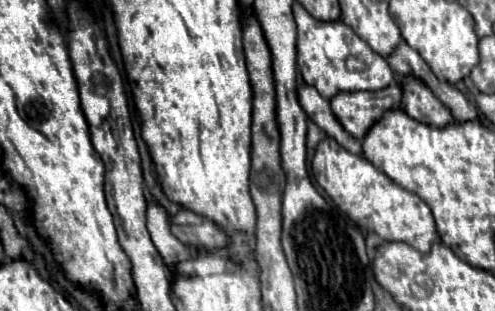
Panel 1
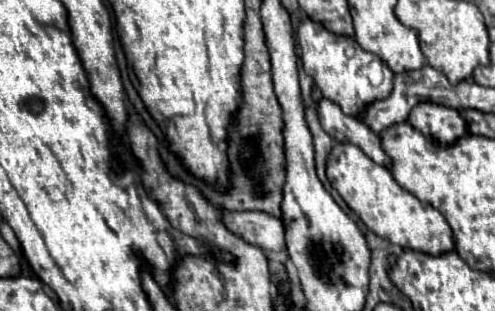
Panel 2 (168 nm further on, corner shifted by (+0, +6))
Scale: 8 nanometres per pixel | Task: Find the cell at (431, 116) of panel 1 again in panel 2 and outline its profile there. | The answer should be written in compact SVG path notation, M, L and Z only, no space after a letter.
M435 102L417 104L409 114L409 122L427 138L435 138L435 142L455 142L459 134L467 132L459 110Z

